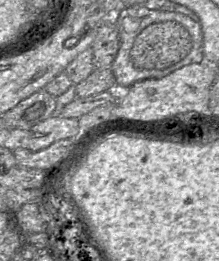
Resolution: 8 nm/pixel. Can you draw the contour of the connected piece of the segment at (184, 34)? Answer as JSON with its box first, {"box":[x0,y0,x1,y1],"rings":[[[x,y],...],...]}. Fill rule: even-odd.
{"box":[131,21,192,70],"rings":[[[165,21],[147,26],[135,39],[131,61],[139,70],[165,70],[192,49],[189,32],[180,23]]]}

